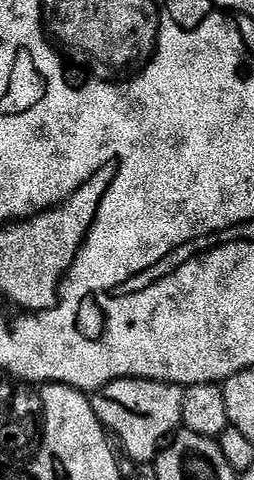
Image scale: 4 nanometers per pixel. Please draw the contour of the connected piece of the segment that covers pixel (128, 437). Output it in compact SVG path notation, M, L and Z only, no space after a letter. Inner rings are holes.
M117 379L112 381L108 385L104 385L101 389L90 395L90 404L92 409L96 413L96 417L101 421L103 427L107 432L116 433L116 436L120 437L123 442L124 454L134 459L135 464L140 463L153 463L158 457L160 448L182 427L182 414L184 413L184 390L177 383L161 383L155 379Z

